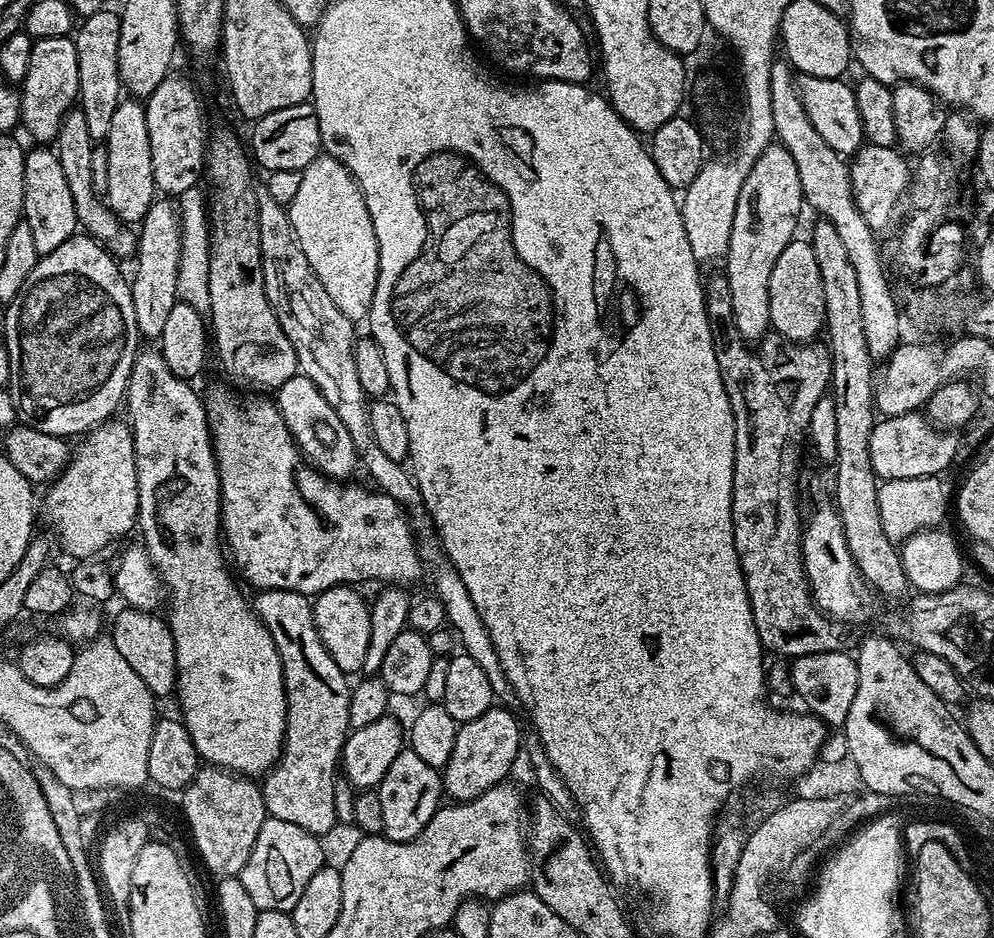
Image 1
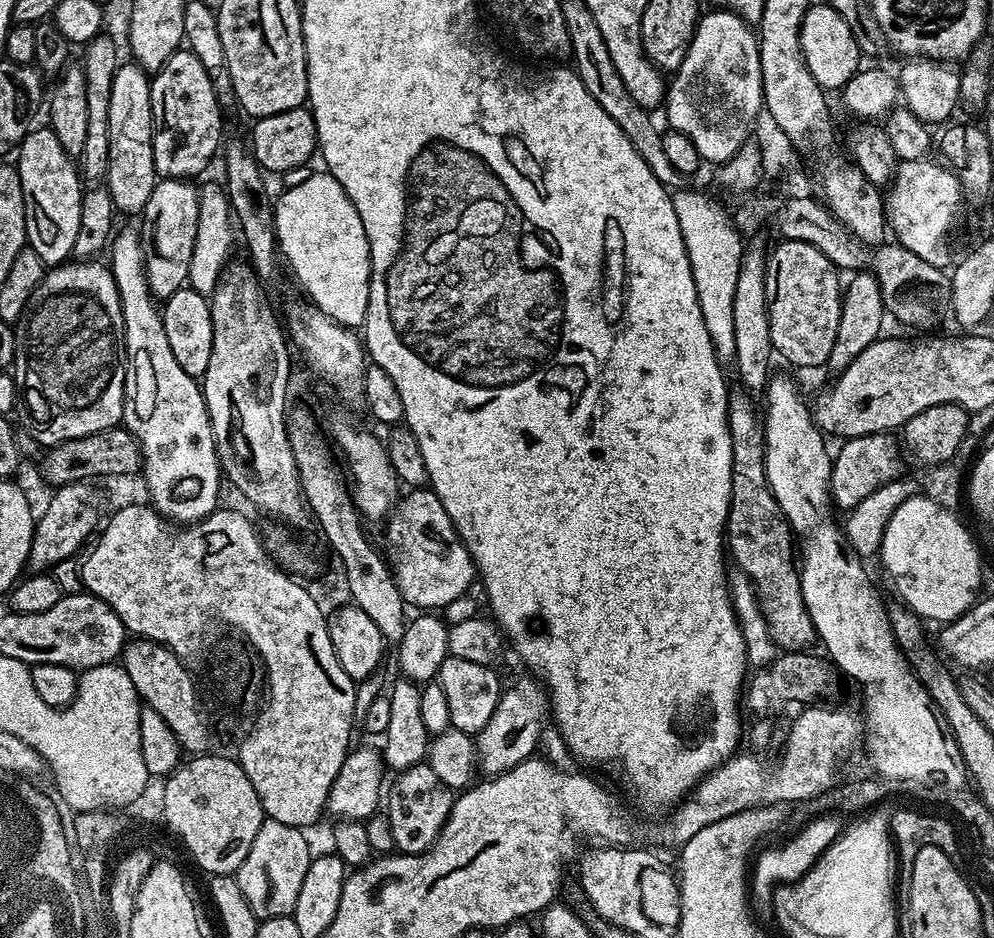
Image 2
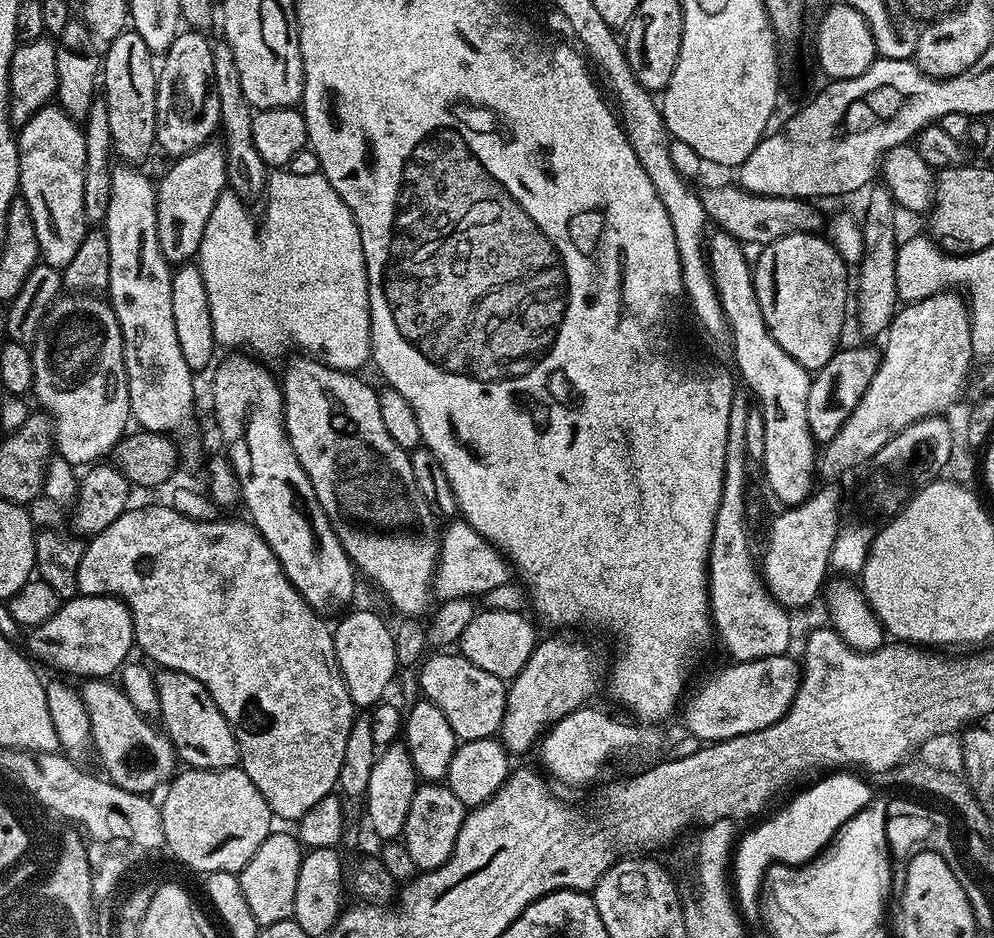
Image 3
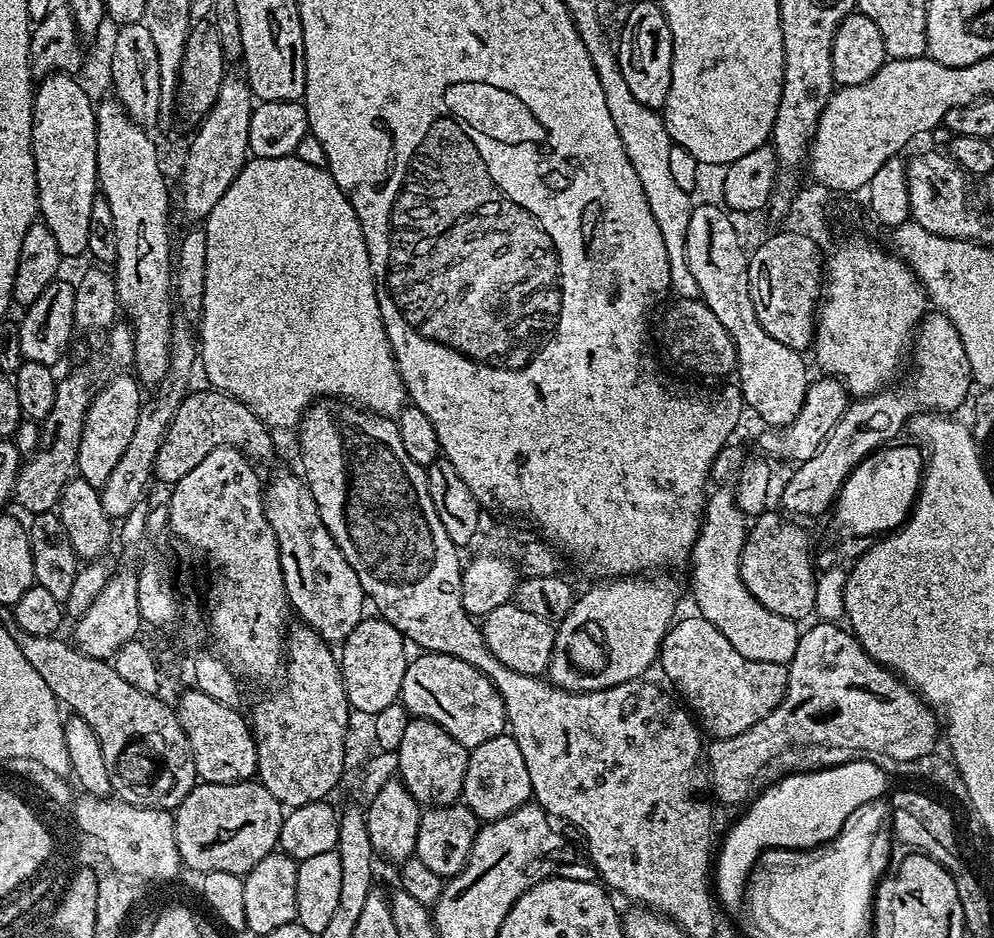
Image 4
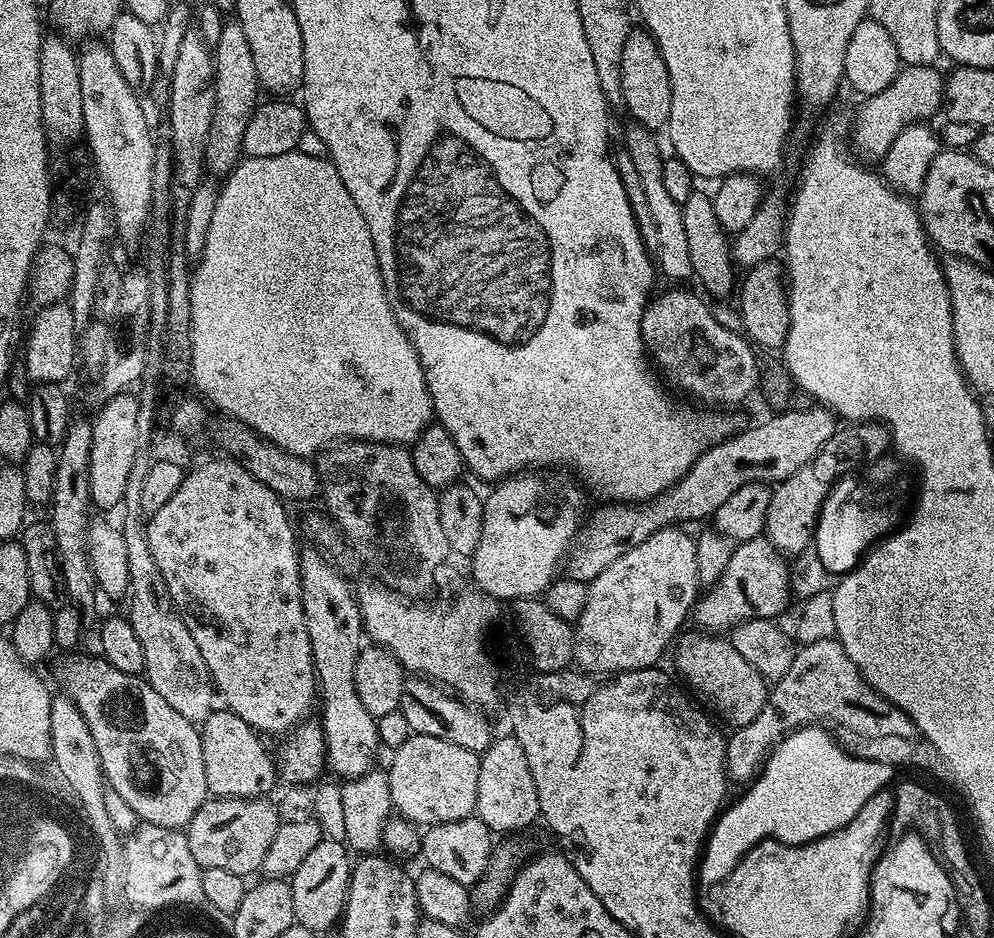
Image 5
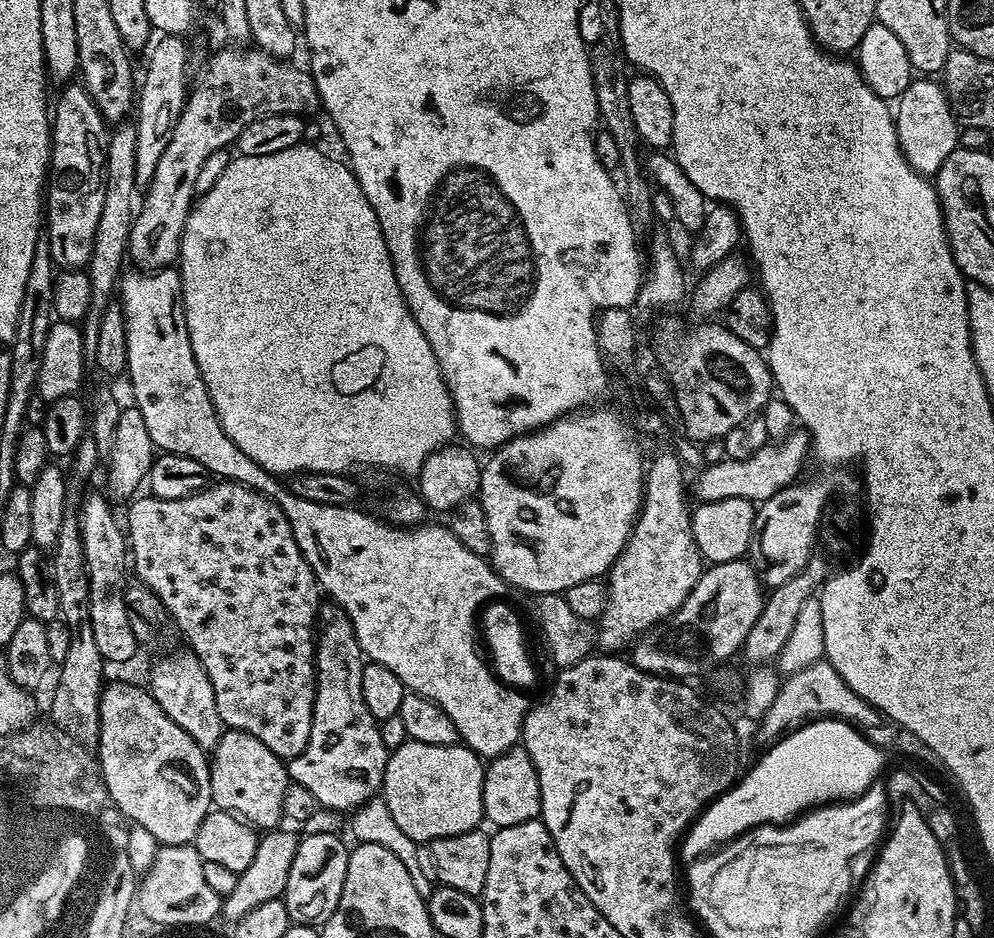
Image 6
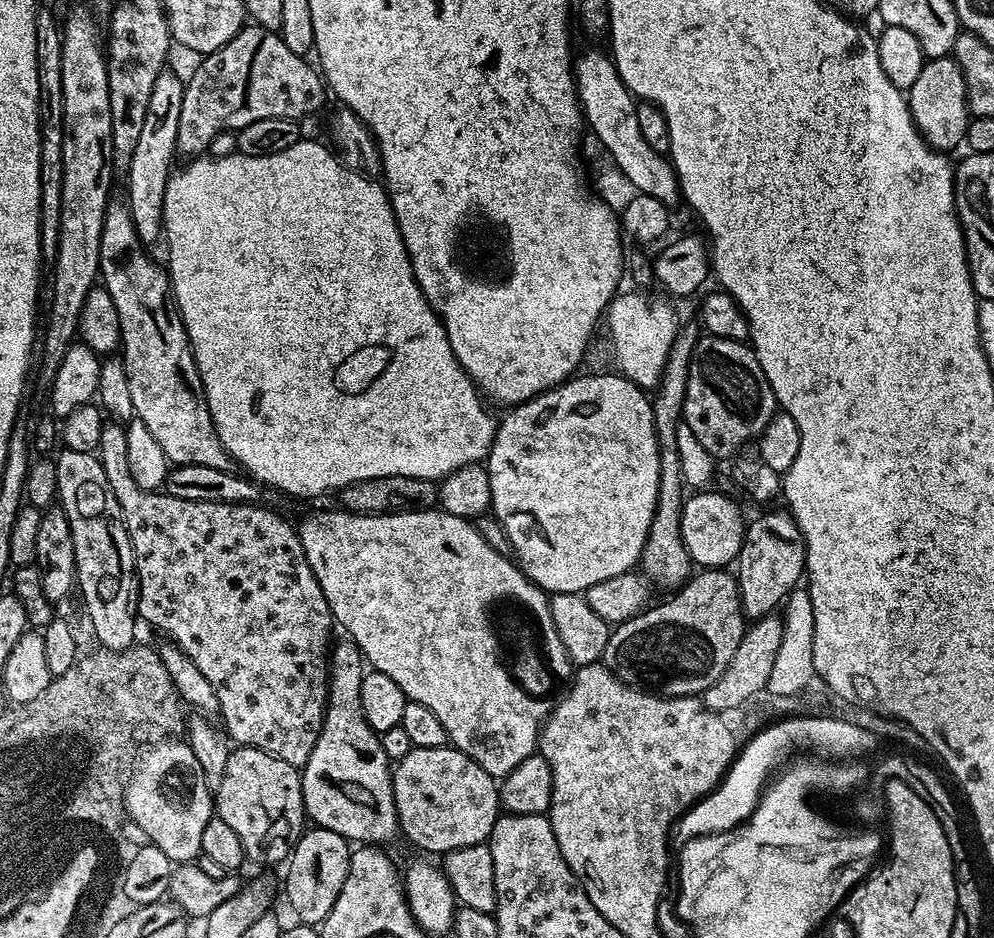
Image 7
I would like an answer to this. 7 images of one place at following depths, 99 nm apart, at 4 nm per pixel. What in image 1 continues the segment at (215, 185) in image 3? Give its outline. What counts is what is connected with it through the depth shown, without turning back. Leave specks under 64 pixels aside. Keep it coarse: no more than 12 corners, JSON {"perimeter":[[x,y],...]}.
{"perimeter":[[156,198],[138,224],[134,318],[159,341],[178,303],[180,214]]}

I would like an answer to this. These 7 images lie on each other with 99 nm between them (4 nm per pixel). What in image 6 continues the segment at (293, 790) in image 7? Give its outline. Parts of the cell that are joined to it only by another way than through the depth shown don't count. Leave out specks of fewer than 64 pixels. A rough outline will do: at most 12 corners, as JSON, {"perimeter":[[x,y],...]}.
{"perimeter":[[229,728],[210,756],[213,805],[277,827],[285,761]]}

